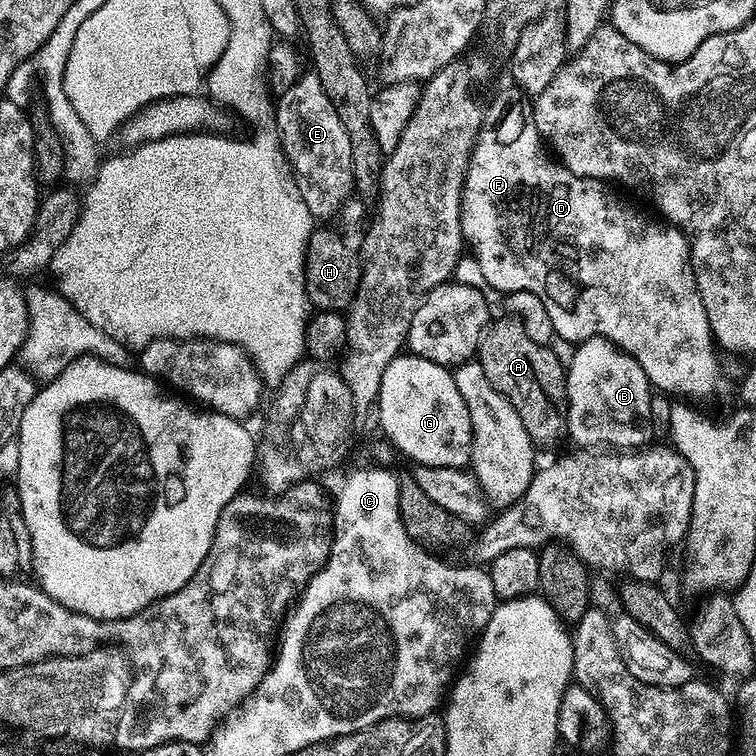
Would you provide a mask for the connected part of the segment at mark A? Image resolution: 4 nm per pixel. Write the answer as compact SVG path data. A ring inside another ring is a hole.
M500 314L500 317L489 319L480 329L476 338L475 359L480 361L482 370L486 370L486 378L490 378L490 386L498 390L518 410L527 434L537 449L552 448L560 439L565 439L565 365L560 364L552 349L547 344L534 342L530 334L522 326L522 322L514 316Z

